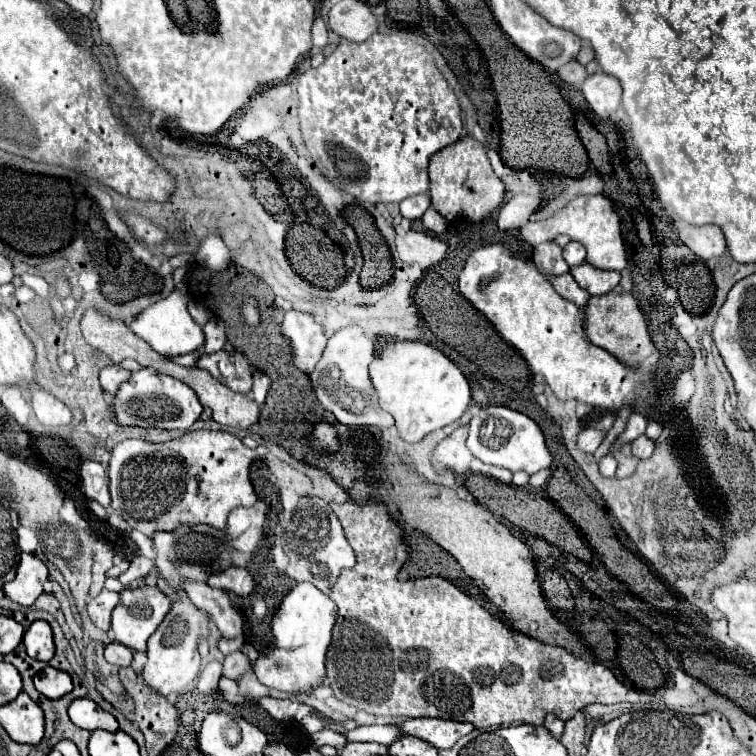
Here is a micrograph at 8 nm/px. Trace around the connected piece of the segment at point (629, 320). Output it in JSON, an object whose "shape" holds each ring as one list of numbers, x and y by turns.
{"shape":[[607,293,601,297,591,297,583,311,585,311,585,331,589,341,593,341,597,347,607,349,623,363,641,365,655,351,655,345,647,331,645,317,631,293]]}

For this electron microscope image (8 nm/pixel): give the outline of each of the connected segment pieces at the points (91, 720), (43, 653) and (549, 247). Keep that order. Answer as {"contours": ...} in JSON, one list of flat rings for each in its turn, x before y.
{"contours":[[[81,697,81,699,75,699,71,705,69,705,69,717,71,721,81,727,81,729,87,729,87,731,95,731,95,729,105,729,105,731,117,731,119,729,119,723,117,719,103,711,93,699,89,697]],[[33,621,27,633,23,635,23,645,27,655,39,661,51,661,55,655,55,641,47,621]],[[553,241,537,245,533,251,533,261,545,277,549,277,549,275,557,277,557,275,569,273,569,265,565,263,565,259,561,255,561,247,555,245]]]}

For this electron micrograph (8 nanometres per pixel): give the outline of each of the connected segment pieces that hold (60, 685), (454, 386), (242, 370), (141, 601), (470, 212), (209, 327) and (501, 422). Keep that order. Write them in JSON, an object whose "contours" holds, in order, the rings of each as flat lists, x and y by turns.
{"contours":[[[45,667,41,673,35,677,35,687,49,699,59,699,67,695,73,689,71,677,65,671,59,671,55,667]],[[401,341,401,343,389,345,385,351,381,351,375,357,369,373,371,373,371,381,377,389,381,409,385,409,387,413,391,413,395,417,395,425,399,429,399,435,405,441,419,441,427,433,437,431,437,429,457,421,467,411,467,407,471,403,469,383,467,383,465,375,461,373,461,369,455,363,451,363,437,347,427,345,427,343]],[[223,351,221,355,205,355,205,359,197,361,197,367,207,369,215,379,237,393,249,393,253,383,251,365,239,351]],[[157,587,125,589,125,591,121,591,119,605,113,609,109,635,113,637,113,641,119,641,119,643,127,645,133,651,145,651,147,639,153,635,153,631,157,629,157,625,163,621,163,617,167,615,169,607,171,607,169,597,165,593,161,593]],[[465,137,441,153,435,153,429,161,429,179,431,203,447,221,469,219,473,223,481,223,501,205,505,197,505,185,493,173,485,147,473,137]],[[211,319,205,327,203,327,203,333,205,333,205,353,215,353,215,351,221,351,227,343,227,337,225,337,225,325,223,321,219,319]],[[481,407,479,413,471,417,467,449,483,463,509,469,512,473,525,471,533,475,541,469,549,469,551,465,551,455,547,451,545,437,539,425,527,415,509,407]]]}

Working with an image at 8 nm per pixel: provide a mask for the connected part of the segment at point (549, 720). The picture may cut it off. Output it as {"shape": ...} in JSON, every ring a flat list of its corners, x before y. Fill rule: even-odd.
{"shape":[[547,715,545,717,545,723,543,723,543,727,545,729,549,729,549,733,553,733,553,737,561,737,561,733,563,733,563,721,559,719,559,717,555,717,555,715]]}

